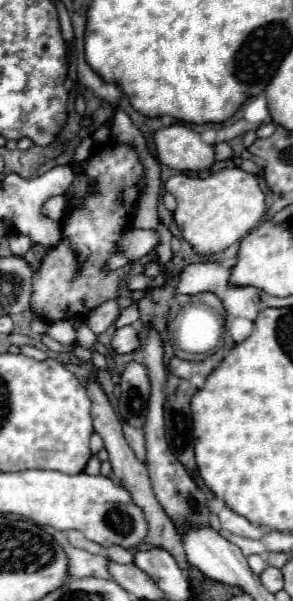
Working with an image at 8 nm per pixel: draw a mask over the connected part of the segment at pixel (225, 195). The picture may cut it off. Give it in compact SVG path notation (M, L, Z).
M240 167L222 169L204 179L180 173L166 181L166 191L172 193L178 201L174 221L180 227L182 237L192 245L198 255L204 257L220 253L232 243L240 241L250 229L254 229L262 221L266 213L266 201L258 177L242 171Z

